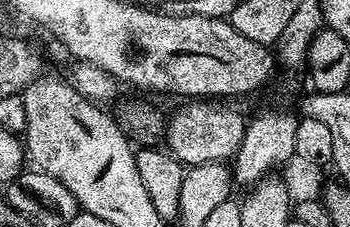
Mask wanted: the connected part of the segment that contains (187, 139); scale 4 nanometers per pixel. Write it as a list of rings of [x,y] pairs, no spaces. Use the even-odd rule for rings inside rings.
[[[187,102],[184,108],[171,116],[166,134],[166,147],[172,156],[184,166],[208,164],[209,162],[227,162],[234,157],[241,146],[247,129],[244,117],[239,117],[223,102]]]

